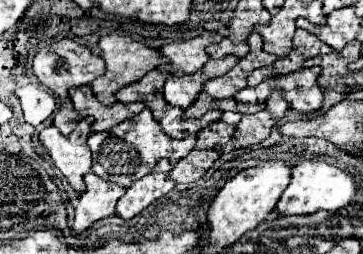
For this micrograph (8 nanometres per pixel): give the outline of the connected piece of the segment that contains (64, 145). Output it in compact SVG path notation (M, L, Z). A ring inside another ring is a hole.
M89 117L79 119L77 127L69 135L61 135L53 125L39 133L41 145L47 149L55 167L77 193L85 191L83 175L91 169L91 151L85 143L87 135L91 133L91 123L93 119Z

